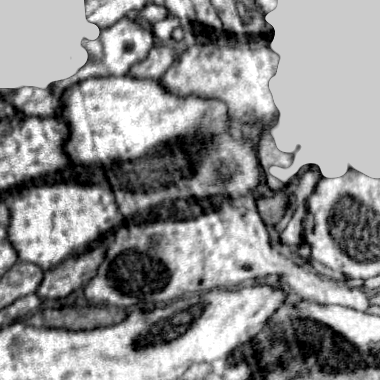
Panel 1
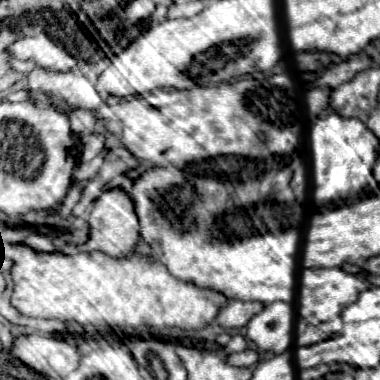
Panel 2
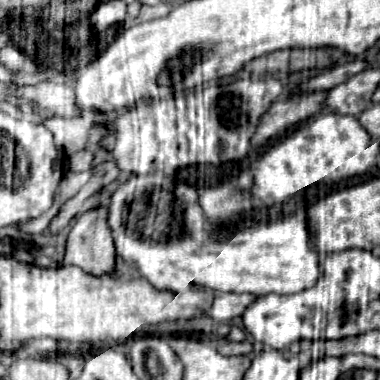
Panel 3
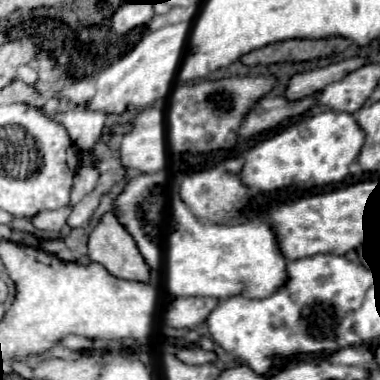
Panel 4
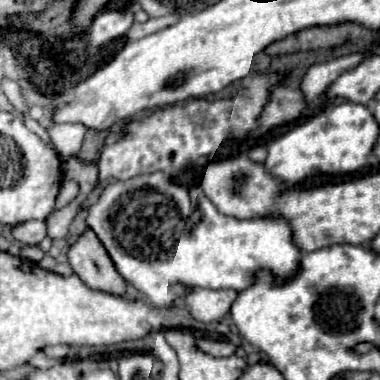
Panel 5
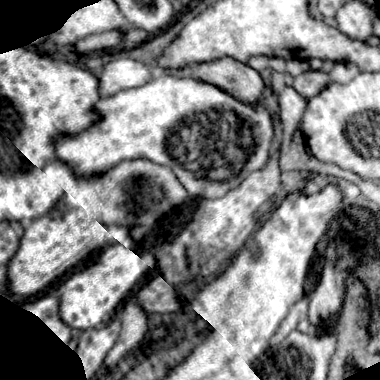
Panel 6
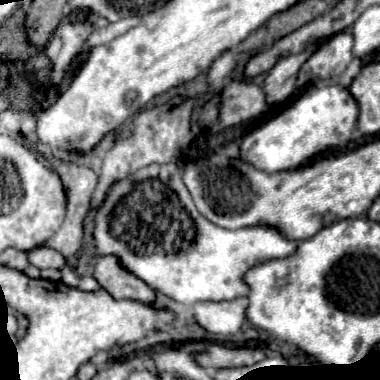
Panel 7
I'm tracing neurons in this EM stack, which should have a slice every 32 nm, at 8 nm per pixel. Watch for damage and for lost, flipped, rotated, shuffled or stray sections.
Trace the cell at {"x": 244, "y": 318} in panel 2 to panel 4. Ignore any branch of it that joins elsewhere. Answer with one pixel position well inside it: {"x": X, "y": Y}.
{"x": 187, "y": 313}

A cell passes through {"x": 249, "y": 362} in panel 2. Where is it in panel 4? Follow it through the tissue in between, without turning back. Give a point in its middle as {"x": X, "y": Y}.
{"x": 189, "y": 356}

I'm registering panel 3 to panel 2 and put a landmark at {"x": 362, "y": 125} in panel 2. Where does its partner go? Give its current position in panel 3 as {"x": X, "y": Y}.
{"x": 355, "y": 122}

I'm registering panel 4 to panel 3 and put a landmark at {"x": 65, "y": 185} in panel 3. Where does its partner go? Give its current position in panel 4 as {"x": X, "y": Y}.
{"x": 82, "y": 180}

